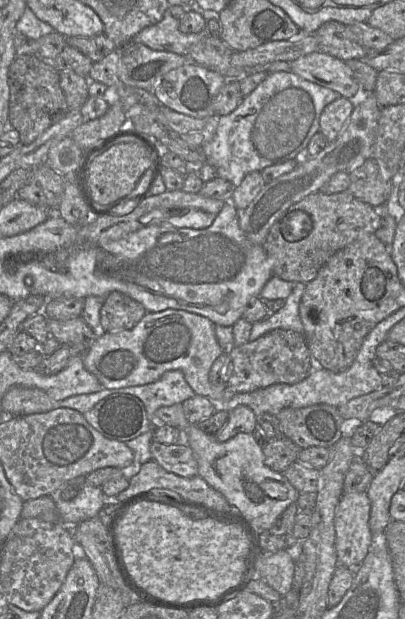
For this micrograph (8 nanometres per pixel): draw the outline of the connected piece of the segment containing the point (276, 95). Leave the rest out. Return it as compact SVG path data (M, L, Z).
M279 71L268 73L266 78L229 114L219 117L216 133L212 140L202 143L206 163L215 168L216 176L227 180L232 187L237 187L244 177L253 172L276 164L296 159L302 162L306 148L312 136L320 129L320 116L326 105L341 97L329 88L308 81L295 73Z

